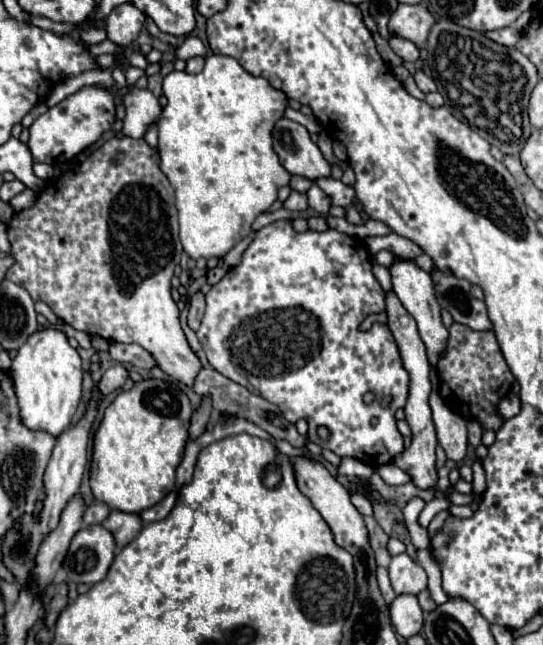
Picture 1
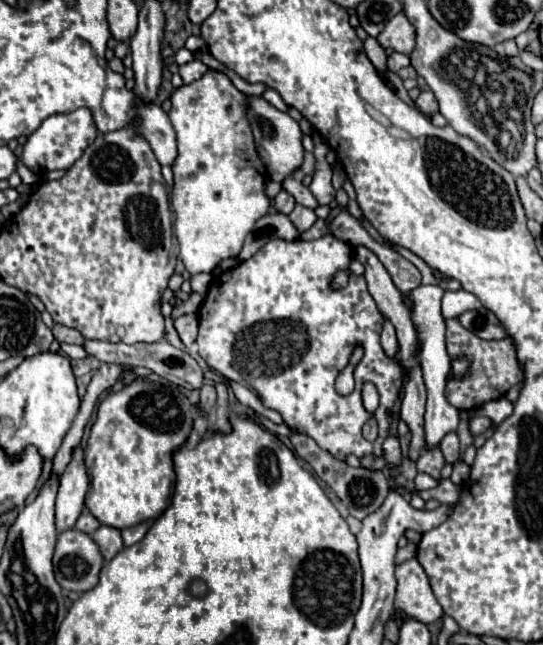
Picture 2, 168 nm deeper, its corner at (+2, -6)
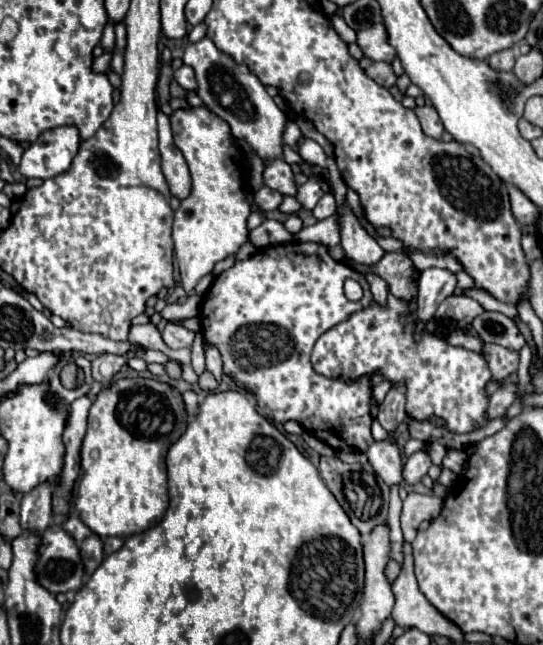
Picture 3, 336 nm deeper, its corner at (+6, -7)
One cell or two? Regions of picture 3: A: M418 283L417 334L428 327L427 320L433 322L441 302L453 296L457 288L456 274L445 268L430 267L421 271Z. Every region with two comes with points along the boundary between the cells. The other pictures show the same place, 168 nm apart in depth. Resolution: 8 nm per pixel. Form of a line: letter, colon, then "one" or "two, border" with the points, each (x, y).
A: one

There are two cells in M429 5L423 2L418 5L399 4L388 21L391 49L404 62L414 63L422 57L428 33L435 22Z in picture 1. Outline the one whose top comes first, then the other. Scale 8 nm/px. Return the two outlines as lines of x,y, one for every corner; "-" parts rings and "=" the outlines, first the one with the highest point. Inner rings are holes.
423,2
418,5
399,4
388,21
390,36
409,40
416,48
425,49
428,33
435,22
429,5
=
390,36
388,44
391,49
403,59
404,62
414,63
420,57
422,57
422,50
416,48
416,45
412,44
409,40
400,39
400,37

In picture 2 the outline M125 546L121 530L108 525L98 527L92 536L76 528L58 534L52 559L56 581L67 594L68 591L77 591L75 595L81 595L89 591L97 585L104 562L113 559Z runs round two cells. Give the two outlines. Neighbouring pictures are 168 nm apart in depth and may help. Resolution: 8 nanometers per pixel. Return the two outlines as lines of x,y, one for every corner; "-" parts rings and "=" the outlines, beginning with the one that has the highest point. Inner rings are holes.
101,525
93,533
94,542
98,543
104,562
113,559
117,552
122,551
126,546
121,535
121,530
108,525
=
73,528
58,534
52,563
62,590
81,595
97,585
104,557
93,536

